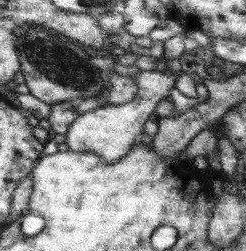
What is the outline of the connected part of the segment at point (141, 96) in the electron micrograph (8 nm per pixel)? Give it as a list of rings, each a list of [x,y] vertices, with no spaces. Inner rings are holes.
[[[140,71],[136,75],[138,86],[135,98],[128,103],[114,105],[106,102],[105,105],[83,114],[73,120],[72,126],[66,132],[66,141],[63,146],[72,152],[89,152],[101,156],[107,164],[115,164],[131,150],[135,136],[143,131],[143,124],[156,110],[161,100],[170,96],[170,90],[175,86],[180,72]]]

